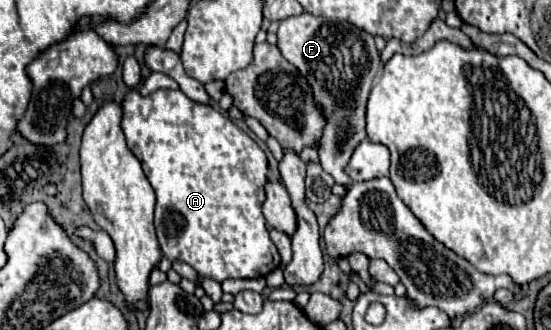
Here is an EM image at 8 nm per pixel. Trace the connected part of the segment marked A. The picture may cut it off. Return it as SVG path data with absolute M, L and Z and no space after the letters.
M161 88L145 98L137 90L131 90L123 100L121 128L129 150L139 158L143 172L157 194L157 238L163 254L171 262L187 262L199 274L217 282L227 278L261 278L281 266L281 256L269 238L267 222L261 214L261 204L265 200L263 186L267 180L267 158L255 140L251 140L219 110L193 102L179 88Z

